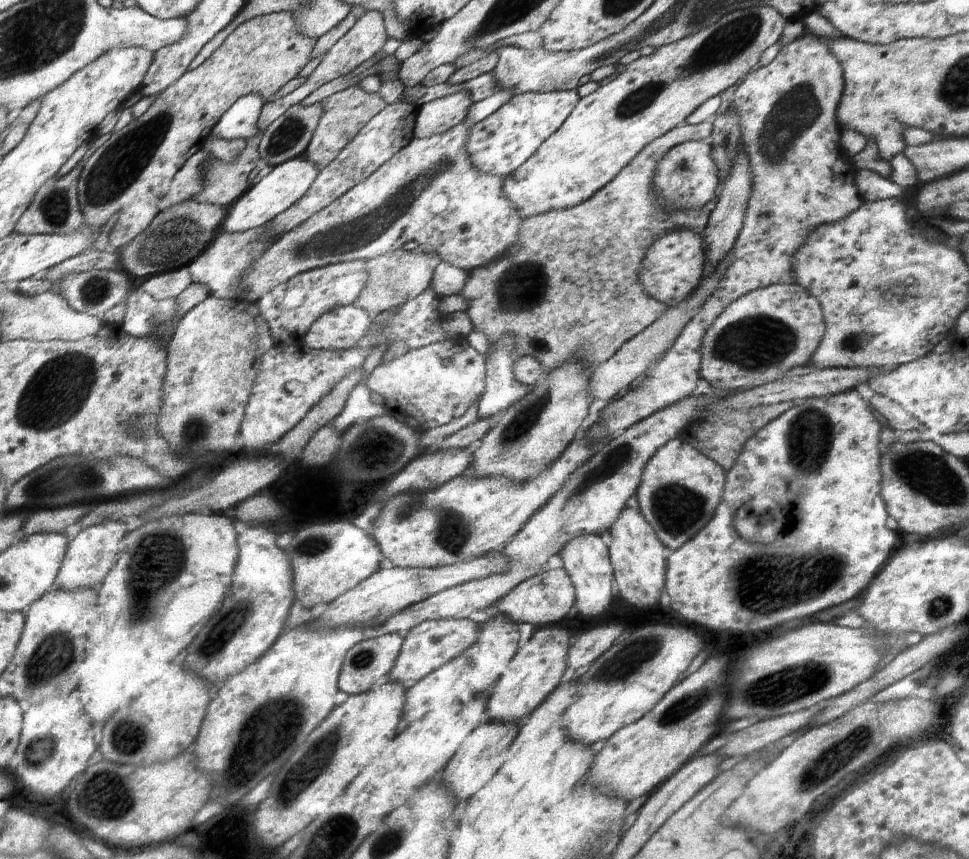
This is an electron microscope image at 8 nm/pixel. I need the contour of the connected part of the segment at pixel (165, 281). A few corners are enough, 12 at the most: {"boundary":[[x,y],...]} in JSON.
{"boundary":[[186,266],[148,277],[139,290],[174,299],[190,283]]}

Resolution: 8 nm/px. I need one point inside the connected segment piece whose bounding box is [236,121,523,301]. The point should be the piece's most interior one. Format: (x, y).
(430, 192)

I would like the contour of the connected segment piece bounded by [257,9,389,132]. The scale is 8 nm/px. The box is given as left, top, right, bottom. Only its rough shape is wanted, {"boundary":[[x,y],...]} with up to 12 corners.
{"boundary":[[366,10],[295,91],[262,107],[263,132],[322,84],[354,71],[389,38]]}

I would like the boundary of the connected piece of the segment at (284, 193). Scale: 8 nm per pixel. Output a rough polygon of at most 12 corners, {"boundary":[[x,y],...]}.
{"boundary":[[273,167],[233,202],[222,230],[266,226],[307,194],[319,167]]}

